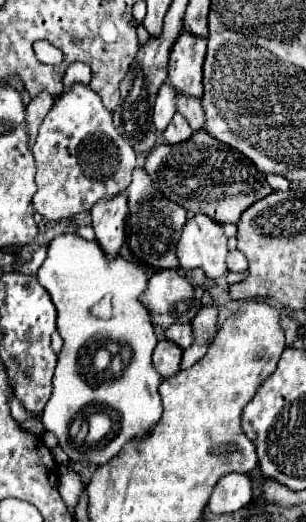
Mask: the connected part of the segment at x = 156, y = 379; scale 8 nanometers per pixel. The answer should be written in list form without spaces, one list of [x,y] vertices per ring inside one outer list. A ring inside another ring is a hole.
[[[61,234],[47,244],[47,258],[43,260],[43,264],[37,272],[37,280],[49,292],[49,296],[57,308],[57,330],[63,338],[63,350],[59,354],[59,362],[57,362],[55,376],[53,376],[53,392],[51,392],[47,406],[43,408],[41,422],[43,422],[45,430],[53,432],[59,438],[59,446],[67,452],[67,456],[71,460],[87,460],[93,466],[105,464],[107,460],[111,460],[113,456],[119,454],[119,450],[123,448],[123,444],[127,440],[131,440],[135,436],[145,436],[157,424],[157,420],[161,416],[161,398],[157,392],[157,388],[161,384],[161,376],[153,368],[153,362],[151,362],[153,350],[157,346],[157,336],[155,336],[155,328],[151,322],[151,312],[139,300],[143,290],[147,288],[149,276],[145,274],[145,270],[141,266],[125,260],[123,256],[107,258],[97,242],[87,242],[77,234]],[[105,342],[115,342],[123,348],[93,348],[93,344],[101,346]],[[99,350],[109,352],[109,356],[107,356],[109,362],[105,362],[105,364],[95,362]],[[89,404],[105,404],[105,406],[113,408],[119,416],[119,432],[101,450],[79,452],[69,440],[69,426]]]

